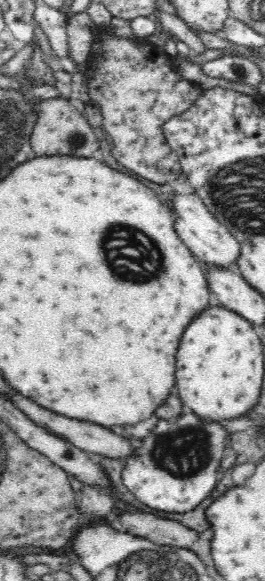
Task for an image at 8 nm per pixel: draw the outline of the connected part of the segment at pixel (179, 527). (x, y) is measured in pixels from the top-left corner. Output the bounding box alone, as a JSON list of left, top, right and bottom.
[115,513,199,552]

